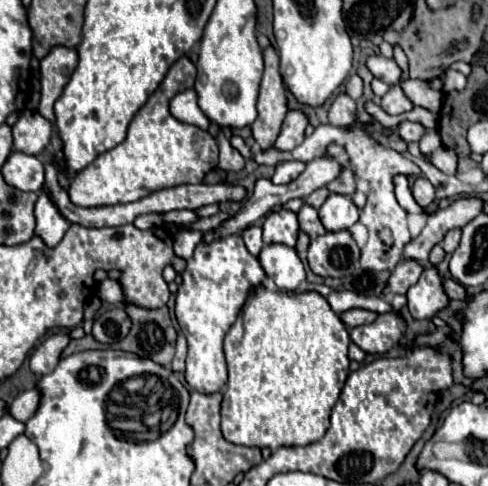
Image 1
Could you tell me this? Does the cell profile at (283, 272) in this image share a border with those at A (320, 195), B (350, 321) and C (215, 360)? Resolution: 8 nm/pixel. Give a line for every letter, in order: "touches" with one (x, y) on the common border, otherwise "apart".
A: apart
B: apart
C: touches (262, 268)

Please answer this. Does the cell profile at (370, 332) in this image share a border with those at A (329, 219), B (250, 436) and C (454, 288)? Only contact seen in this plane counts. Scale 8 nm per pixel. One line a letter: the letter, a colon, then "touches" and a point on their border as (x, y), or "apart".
A: apart
B: touches (349, 336)
C: apart

